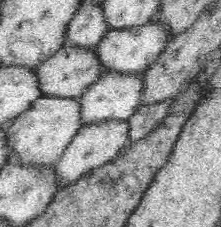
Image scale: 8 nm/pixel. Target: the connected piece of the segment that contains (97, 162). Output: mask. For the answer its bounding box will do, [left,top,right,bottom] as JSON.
[53,120,128,189]

